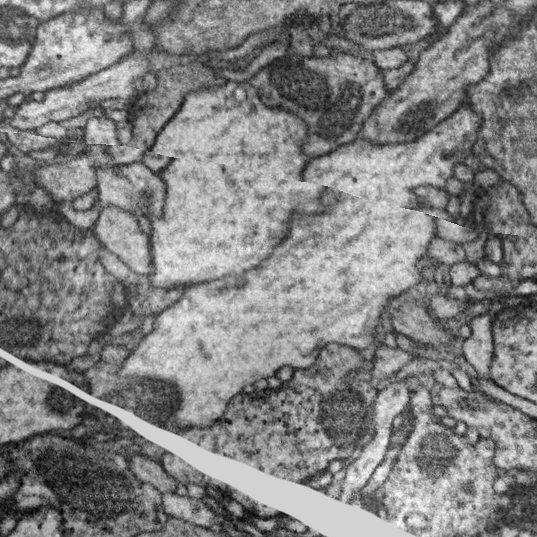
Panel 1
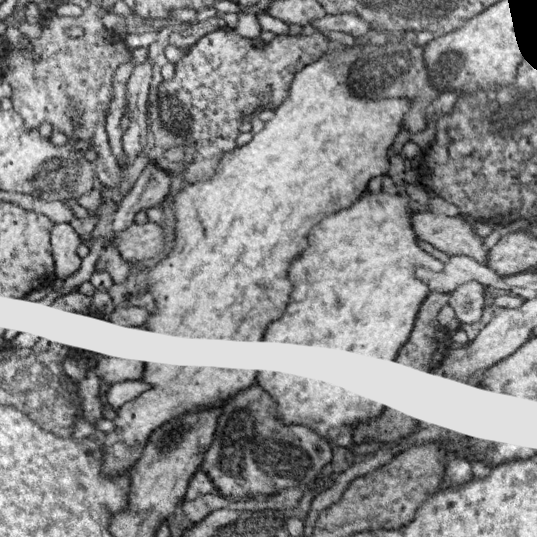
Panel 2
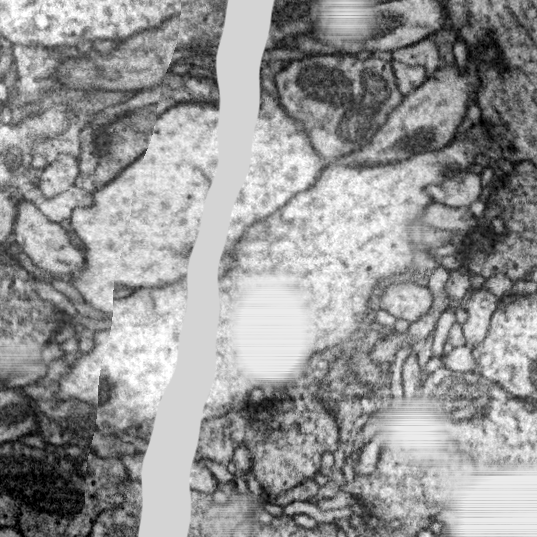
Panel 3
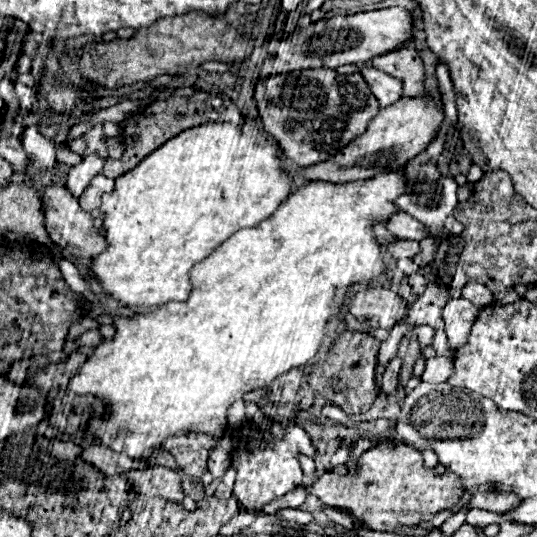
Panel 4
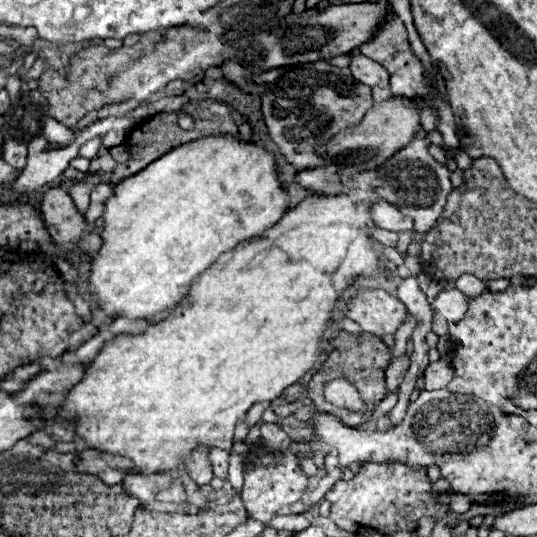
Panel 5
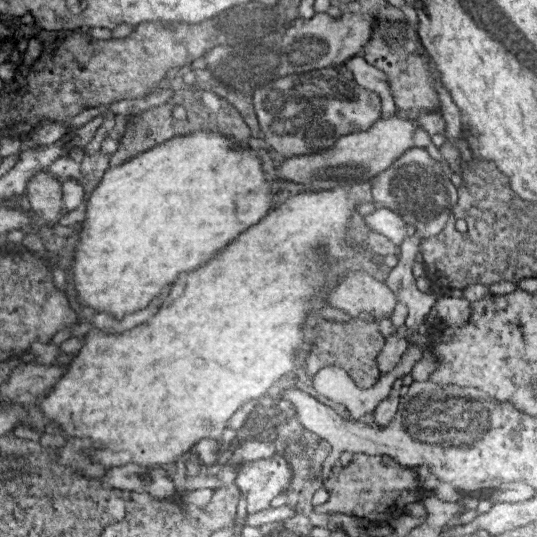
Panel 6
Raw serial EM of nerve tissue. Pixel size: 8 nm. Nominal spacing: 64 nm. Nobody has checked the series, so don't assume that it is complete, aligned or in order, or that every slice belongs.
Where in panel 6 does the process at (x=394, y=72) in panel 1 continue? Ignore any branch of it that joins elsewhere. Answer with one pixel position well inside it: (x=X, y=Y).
(x=368, y=77)

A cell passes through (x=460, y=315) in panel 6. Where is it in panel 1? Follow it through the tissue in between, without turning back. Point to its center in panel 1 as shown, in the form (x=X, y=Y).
(x=479, y=350)

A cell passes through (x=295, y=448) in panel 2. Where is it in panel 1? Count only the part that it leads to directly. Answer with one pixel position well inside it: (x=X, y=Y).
(x=334, y=95)

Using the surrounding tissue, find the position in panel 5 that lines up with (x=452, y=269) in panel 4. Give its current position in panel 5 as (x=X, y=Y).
(x=445, y=261)

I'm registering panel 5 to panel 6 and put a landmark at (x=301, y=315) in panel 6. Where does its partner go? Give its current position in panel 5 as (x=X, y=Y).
(x=308, y=323)

